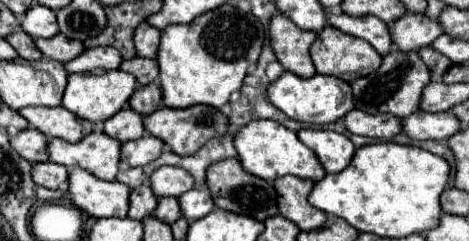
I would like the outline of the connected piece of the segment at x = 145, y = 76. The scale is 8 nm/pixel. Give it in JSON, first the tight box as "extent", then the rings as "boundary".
{"extent":[121,57,159,85],"boundary":[[[135,57],[125,61],[121,67],[121,71],[131,73],[137,77],[137,83],[141,85],[149,85],[153,81],[159,79],[159,63],[155,59],[147,59],[147,57]]]}

